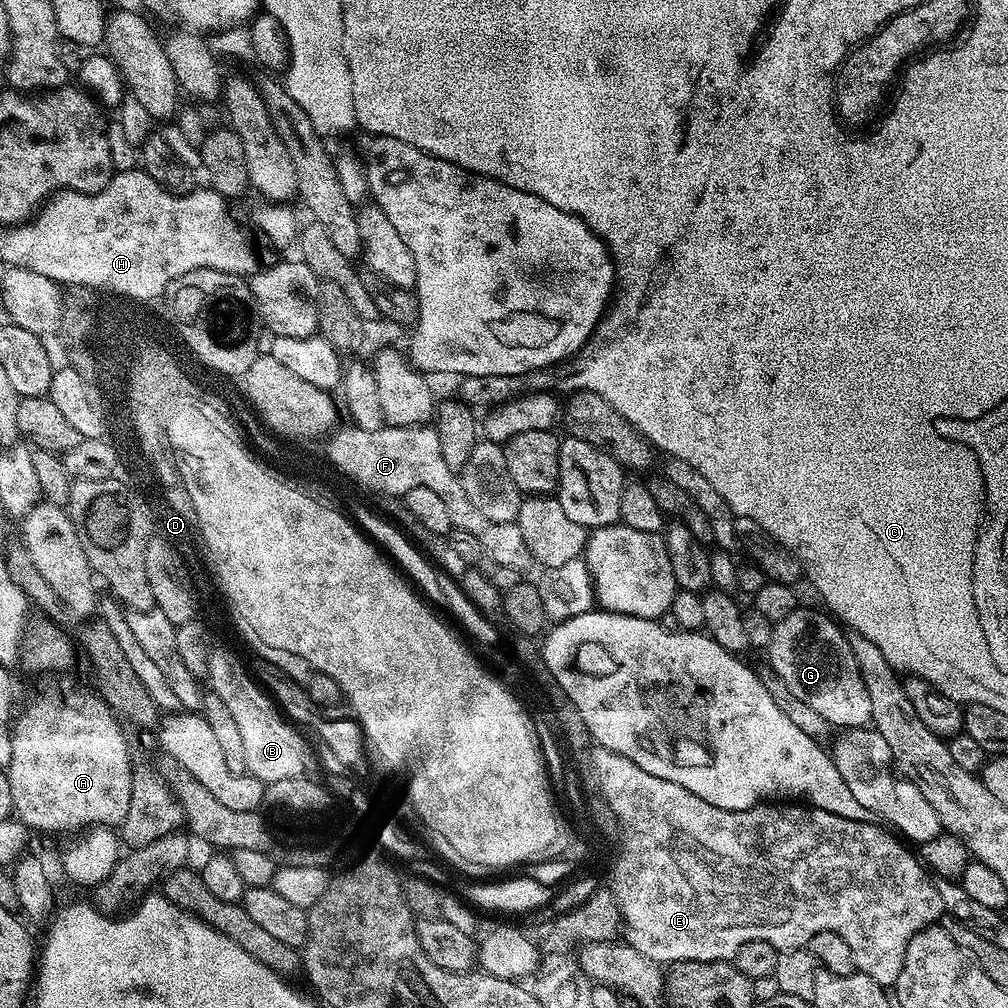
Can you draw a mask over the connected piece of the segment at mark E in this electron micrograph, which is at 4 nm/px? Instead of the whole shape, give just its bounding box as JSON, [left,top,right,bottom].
[595,747,945,986]

